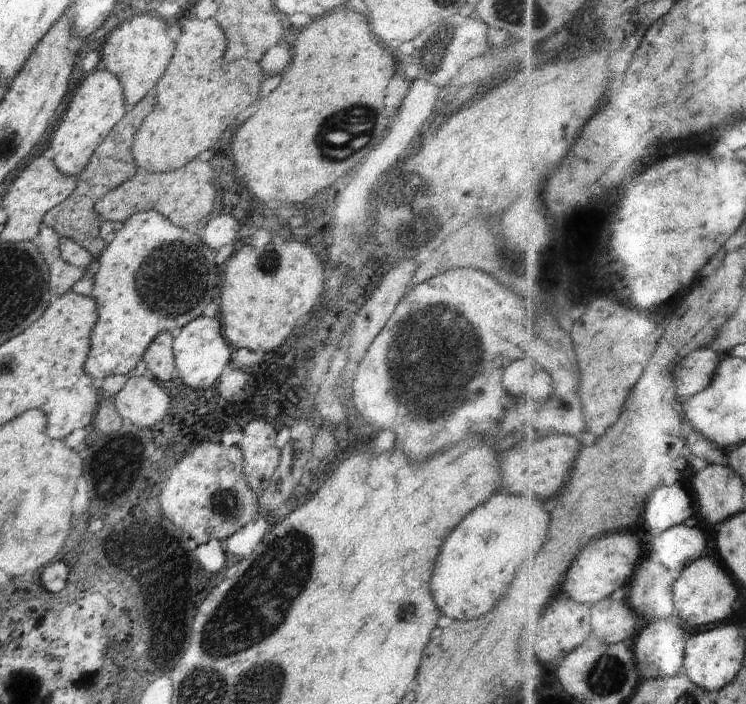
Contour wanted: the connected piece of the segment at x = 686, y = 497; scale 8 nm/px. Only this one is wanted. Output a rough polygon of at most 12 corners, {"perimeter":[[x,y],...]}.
{"perimeter":[[662,486],[646,506],[650,530],[664,532],[696,514],[686,488]]}

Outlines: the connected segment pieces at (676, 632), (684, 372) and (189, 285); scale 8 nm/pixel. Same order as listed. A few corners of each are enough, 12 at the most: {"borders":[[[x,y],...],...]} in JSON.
{"borders":[[[670,620],[636,642],[646,678],[680,674],[690,638]],[[710,348],[682,364],[678,387],[691,401],[712,386],[722,358]],[[155,210],[98,258],[84,370],[125,376],[220,296],[216,252]]]}

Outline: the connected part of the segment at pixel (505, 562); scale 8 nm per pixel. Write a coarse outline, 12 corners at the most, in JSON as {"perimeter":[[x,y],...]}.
{"perimeter":[[494,494],[446,538],[432,596],[450,618],[498,604],[552,516]]}

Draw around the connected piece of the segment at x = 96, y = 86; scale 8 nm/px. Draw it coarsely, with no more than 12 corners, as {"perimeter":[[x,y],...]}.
{"perimeter":[[98,67],[51,134],[51,161],[77,177],[122,120],[122,85]]}

